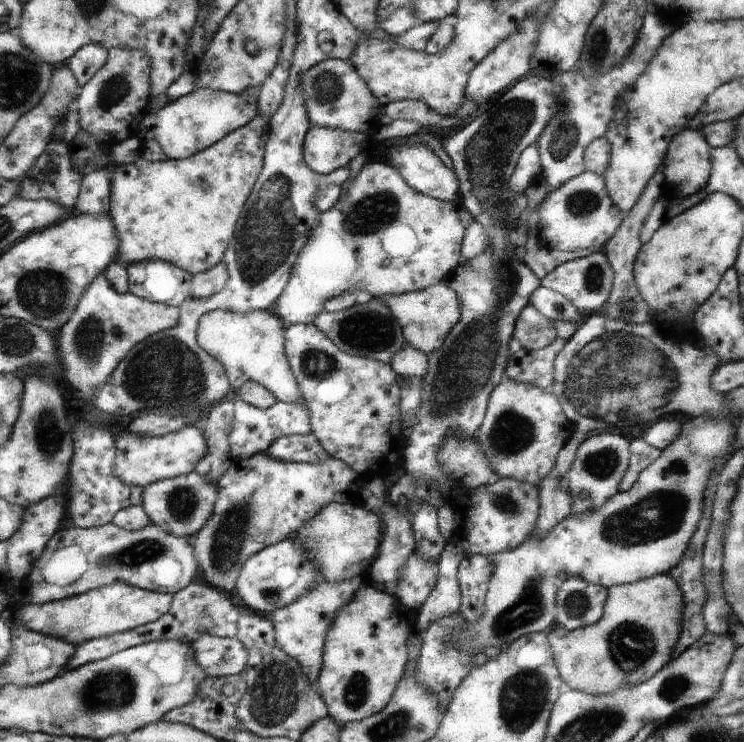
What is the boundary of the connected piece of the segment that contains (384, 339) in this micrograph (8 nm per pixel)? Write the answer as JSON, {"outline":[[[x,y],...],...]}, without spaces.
{"outline":[[[373,297],[367,303],[356,303],[348,310],[330,312],[324,310],[316,318],[314,324],[321,329],[341,351],[355,357],[368,357],[386,364],[391,364],[392,358],[404,346],[406,337],[403,327],[395,317],[386,301]]]}

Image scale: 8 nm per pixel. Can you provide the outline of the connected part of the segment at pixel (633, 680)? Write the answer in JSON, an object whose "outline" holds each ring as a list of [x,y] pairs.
{"outline":[[[670,576],[640,579],[630,584],[610,587],[607,591],[609,595],[603,608],[603,618],[598,623],[573,631],[556,625],[547,633],[555,664],[559,667],[565,687],[589,695],[607,695],[623,689],[624,686],[637,685],[644,680],[650,680],[670,660],[670,652],[675,648],[674,644],[681,634],[684,620],[684,612],[682,612],[684,600],[680,588]]]}

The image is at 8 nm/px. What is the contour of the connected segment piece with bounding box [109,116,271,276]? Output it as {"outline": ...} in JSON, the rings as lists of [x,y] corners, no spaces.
{"outline":[[[258,116],[251,120],[246,126],[237,128],[230,134],[226,135],[218,143],[214,143],[211,147],[205,148],[203,151],[198,151],[196,154],[189,156],[185,159],[166,159],[163,161],[151,161],[146,156],[141,155],[134,162],[124,164],[110,164],[110,210],[109,214],[115,221],[117,231],[119,232],[120,239],[120,263],[129,265],[130,263],[144,262],[145,260],[158,259],[167,263],[175,264],[194,276],[196,273],[203,273],[215,267],[220,261],[223,260],[226,254],[227,246],[232,240],[234,234],[234,227],[236,220],[244,208],[244,203],[250,194],[250,190],[255,188],[255,182],[259,179],[260,174],[263,172],[263,160],[266,154],[265,144],[269,139],[269,132],[271,130],[269,118]]]}

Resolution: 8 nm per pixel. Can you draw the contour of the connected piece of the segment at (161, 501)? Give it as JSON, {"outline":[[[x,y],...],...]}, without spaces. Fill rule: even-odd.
{"outline":[[[193,470],[187,475],[162,479],[144,487],[141,505],[155,525],[177,537],[193,538],[214,514],[216,499],[218,499],[217,485]]]}

